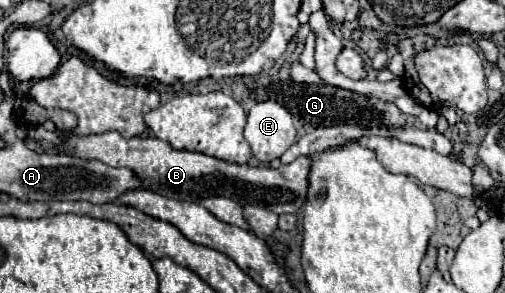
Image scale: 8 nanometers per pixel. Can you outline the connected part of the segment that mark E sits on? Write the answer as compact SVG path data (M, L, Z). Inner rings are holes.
M258 102L248 112L244 136L260 162L280 158L296 142L292 114L278 102Z

